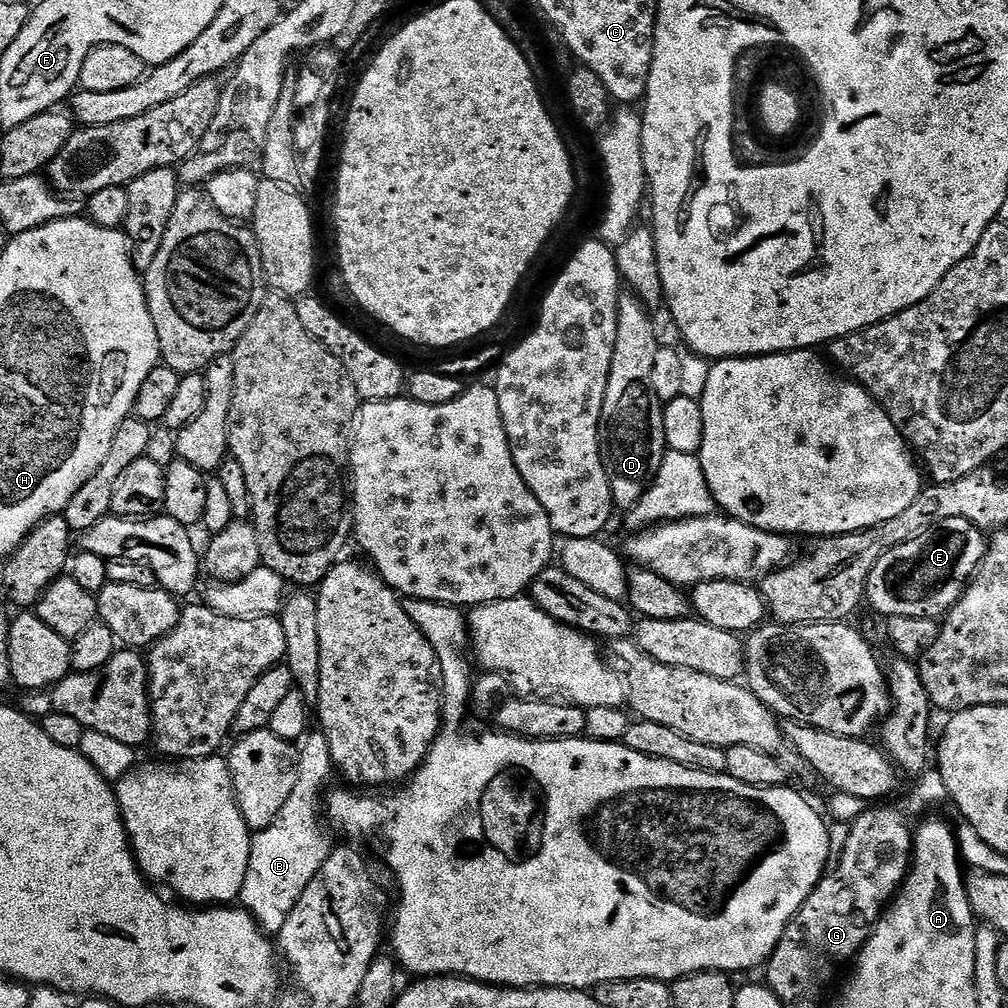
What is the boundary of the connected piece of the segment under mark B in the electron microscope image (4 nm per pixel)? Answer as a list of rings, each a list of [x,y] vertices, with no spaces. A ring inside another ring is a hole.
[[[323,731],[314,732],[303,741],[304,749],[299,749],[296,758],[298,782],[294,782],[294,794],[282,806],[279,818],[253,835],[250,846],[250,866],[246,866],[246,882],[242,882],[239,903],[265,934],[279,934],[282,926],[286,926],[290,910],[294,910],[298,898],[302,898],[302,890],[310,886],[330,851],[329,829],[322,819],[322,797],[326,792],[324,783],[334,776],[334,765]]]

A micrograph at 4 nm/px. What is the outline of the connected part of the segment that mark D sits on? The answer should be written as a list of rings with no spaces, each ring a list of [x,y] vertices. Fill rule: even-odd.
[[[631,294],[621,295],[618,302],[618,334],[614,338],[614,358],[610,358],[610,378],[606,382],[606,398],[602,402],[602,414],[600,415],[600,457],[602,458],[602,466],[606,470],[606,478],[610,482],[610,494],[612,495],[613,505],[617,509],[624,508],[623,510],[630,510],[646,494],[646,490],[652,485],[654,478],[658,474],[658,470],[662,466],[664,453],[668,451],[666,430],[662,426],[664,405],[660,403],[659,398],[654,394],[652,383],[650,382],[650,374],[654,370],[654,358],[662,347],[662,340],[656,337],[656,328],[652,325],[648,316],[650,316],[649,311],[643,304],[636,301],[635,296]]]

